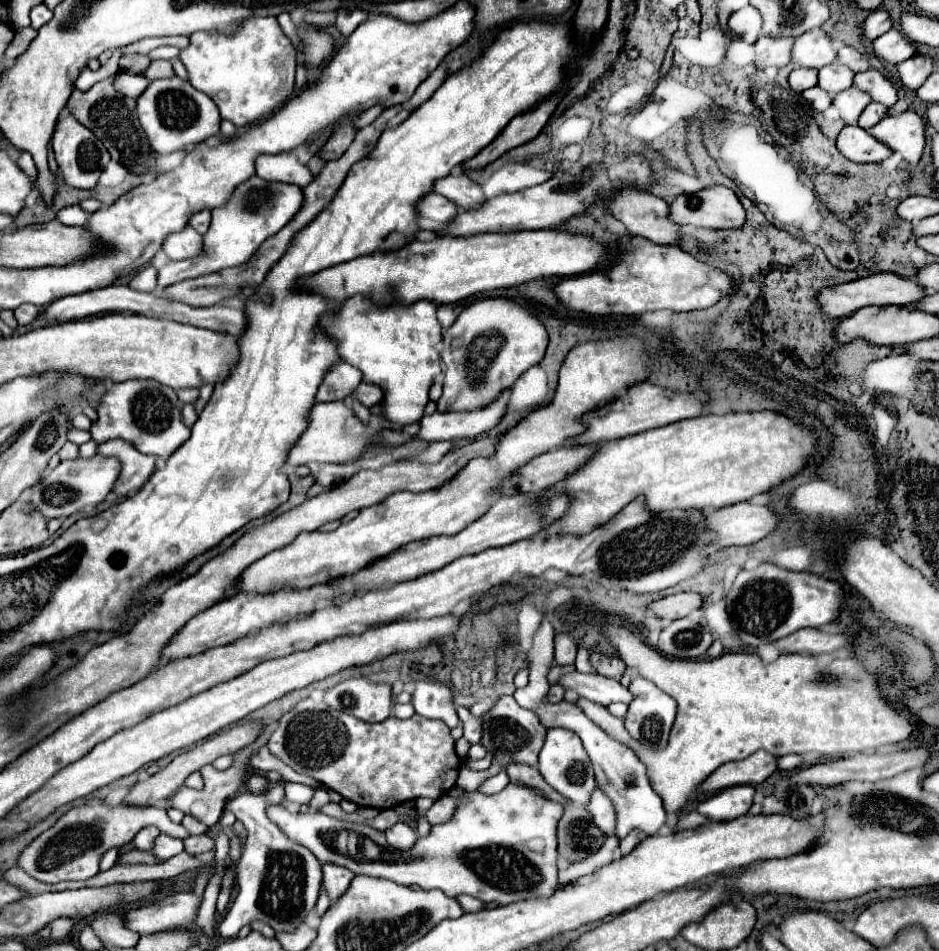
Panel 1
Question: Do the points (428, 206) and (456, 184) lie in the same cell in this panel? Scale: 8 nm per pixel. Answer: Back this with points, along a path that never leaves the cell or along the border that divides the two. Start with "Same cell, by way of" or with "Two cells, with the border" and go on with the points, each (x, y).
Two cells, with the border (433, 191), (436, 194), (444, 195), (444, 198), (450, 199), (453, 203), (456, 203), (456, 206), (459, 207), (460, 210)

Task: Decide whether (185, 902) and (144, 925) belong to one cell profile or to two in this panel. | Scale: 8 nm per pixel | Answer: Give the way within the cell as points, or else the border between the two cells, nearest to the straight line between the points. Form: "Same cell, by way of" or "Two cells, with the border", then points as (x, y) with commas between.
Same cell, by way of (164, 917)

